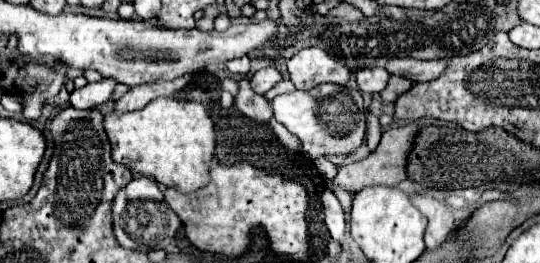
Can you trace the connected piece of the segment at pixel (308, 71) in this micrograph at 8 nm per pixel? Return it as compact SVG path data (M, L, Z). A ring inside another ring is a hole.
M306 48L288 60L288 76L298 90L310 90L318 84L346 84L350 70L336 62L322 48Z

